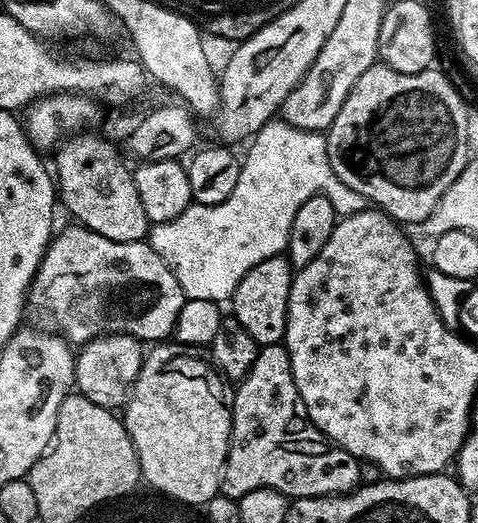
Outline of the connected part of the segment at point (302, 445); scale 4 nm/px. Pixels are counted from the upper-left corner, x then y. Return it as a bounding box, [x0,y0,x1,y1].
[219,344,361,500]

